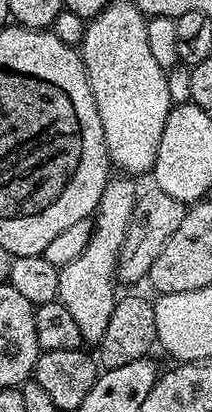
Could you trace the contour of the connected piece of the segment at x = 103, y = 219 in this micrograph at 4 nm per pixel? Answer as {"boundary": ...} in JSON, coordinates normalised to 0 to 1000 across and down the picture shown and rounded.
{"boundary":[[[613,427],[524,430],[472,476],[462,507],[434,529],[443,561],[415,583],[415,602],[396,602],[396,612],[377,612],[377,621],[358,621],[358,631],[340,631],[340,641],[288,648],[274,660],[274,718],[264,728],[283,738],[302,738],[302,748],[321,748],[340,777],[358,777],[363,791],[377,794],[377,816],[392,833],[406,835],[453,835],[472,825],[491,825],[491,806],[509,799],[509,777],[528,777],[547,731],[538,694],[547,697],[557,672],[557,638],[575,621],[575,595],[604,573],[604,544],[632,522],[632,500],[651,493],[660,468],[656,454],[632,454],[632,442],[637,434]]]}

